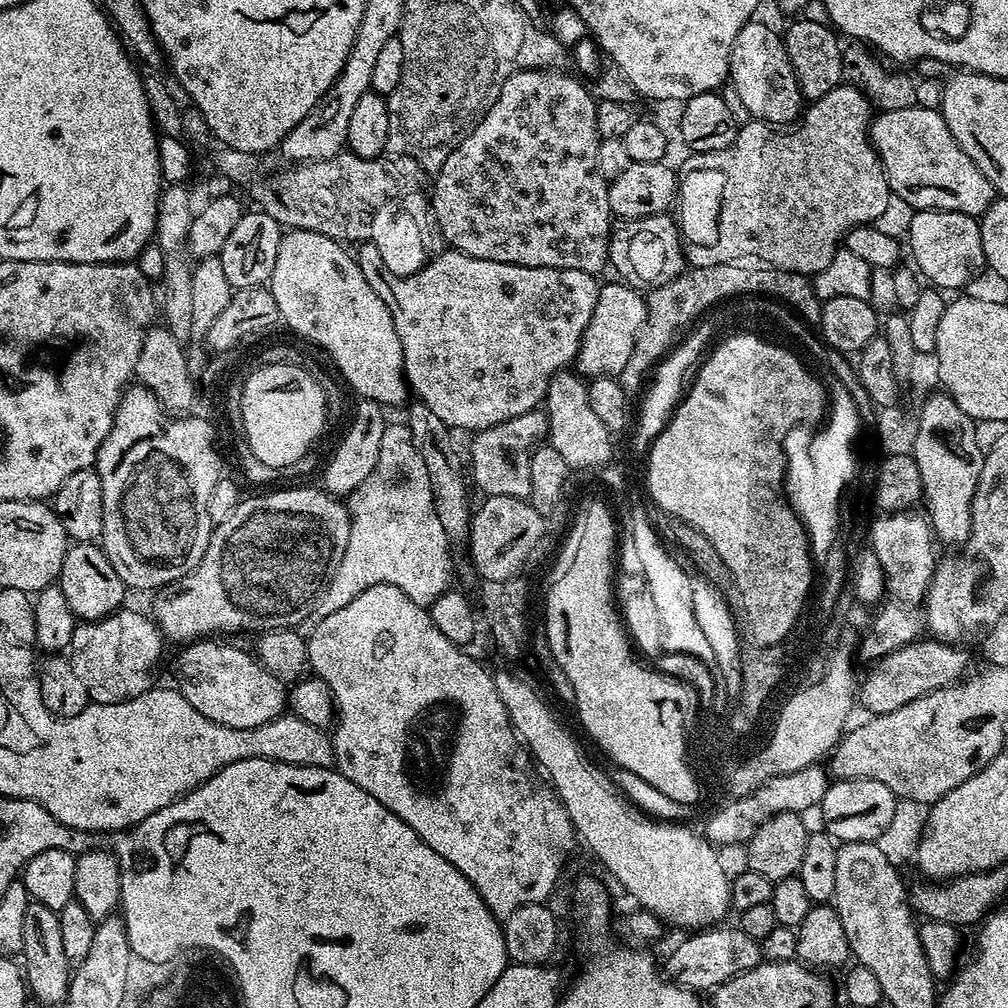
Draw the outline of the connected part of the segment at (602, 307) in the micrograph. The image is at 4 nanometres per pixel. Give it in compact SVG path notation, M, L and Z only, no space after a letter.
M623 282L615 283L600 288L600 296L596 299L590 326L586 326L584 336L580 340L580 353L576 355L574 368L581 377L619 377L626 362L630 362L636 336L640 333L648 313L645 297L637 289Z

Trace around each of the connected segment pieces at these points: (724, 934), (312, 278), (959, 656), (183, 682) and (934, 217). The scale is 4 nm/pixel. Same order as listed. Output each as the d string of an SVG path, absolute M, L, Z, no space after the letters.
M713 926L685 935L688 937L668 956L668 979L679 984L681 988L704 994L707 988L708 991L714 990L730 978L757 968L762 963L761 941L750 938L750 934L746 934L738 926L724 927Z
M301 228L285 231L281 235L278 259L274 261L274 274L270 281L270 291L280 311L280 320L288 323L298 335L325 348L329 358L336 363L337 370L344 375L345 382L357 392L357 397L372 400L381 406L403 405L409 399L410 389L404 379L402 342L398 342L394 318L390 318L386 302L374 294L374 286L366 282L355 255L344 248L347 247L339 240Z
M921 638L914 640L912 643L896 648L892 652L886 653L875 661L876 664L868 672L868 677L863 677L862 683L858 688L858 704L868 711L872 716L881 716L882 714L890 714L894 710L898 710L902 706L906 706L910 702L914 702L916 698L922 698L926 694L930 694L939 688L948 688L951 684L955 684L964 679L968 668L968 656L963 647L954 644L943 644L940 640L931 638Z
M201 638L179 649L180 657L176 660L175 687L184 695L186 702L206 718L216 724L231 728L253 728L262 726L278 718L286 708L286 684L274 678L270 670L260 665L251 651L243 652L232 644L219 644L216 638Z
M940 208L916 210L906 235L906 248L912 251L911 263L918 269L919 275L940 290L967 289L964 287L986 268L979 219L961 212L943 212Z

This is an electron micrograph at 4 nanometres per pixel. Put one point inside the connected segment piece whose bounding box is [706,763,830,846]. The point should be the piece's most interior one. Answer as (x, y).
(736, 823)

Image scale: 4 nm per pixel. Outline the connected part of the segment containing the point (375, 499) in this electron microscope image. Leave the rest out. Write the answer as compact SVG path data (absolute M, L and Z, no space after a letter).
M385 423L378 462L370 478L347 497L346 507L352 517L348 545L310 613L313 621L342 610L375 584L398 586L414 603L425 606L449 591L448 583L454 580L454 556L448 553L446 530L442 530L434 510L430 474L426 474L407 423Z

